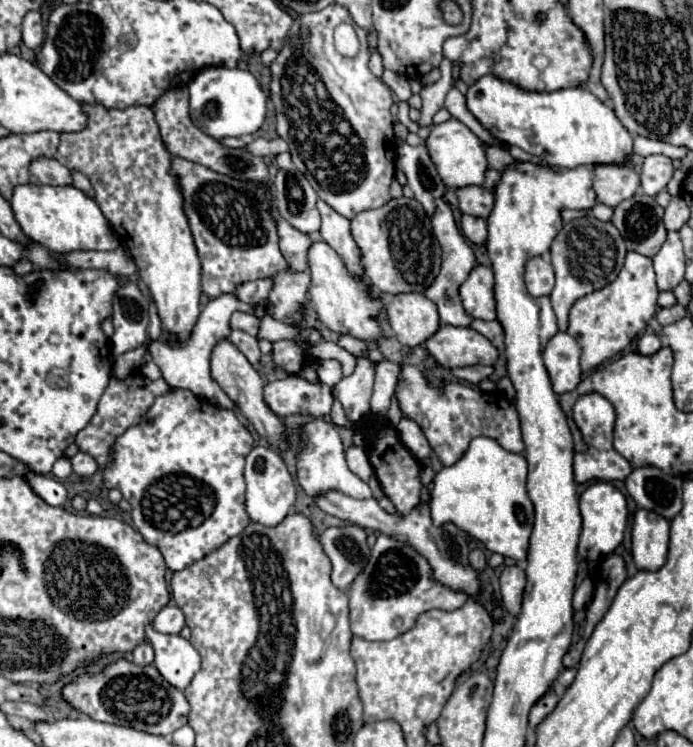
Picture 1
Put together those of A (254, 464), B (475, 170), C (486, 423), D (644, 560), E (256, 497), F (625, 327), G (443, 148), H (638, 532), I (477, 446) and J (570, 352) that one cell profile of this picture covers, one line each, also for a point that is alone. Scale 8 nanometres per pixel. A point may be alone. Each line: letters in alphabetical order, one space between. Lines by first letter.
A E
B G
C
D H
F
I
J

